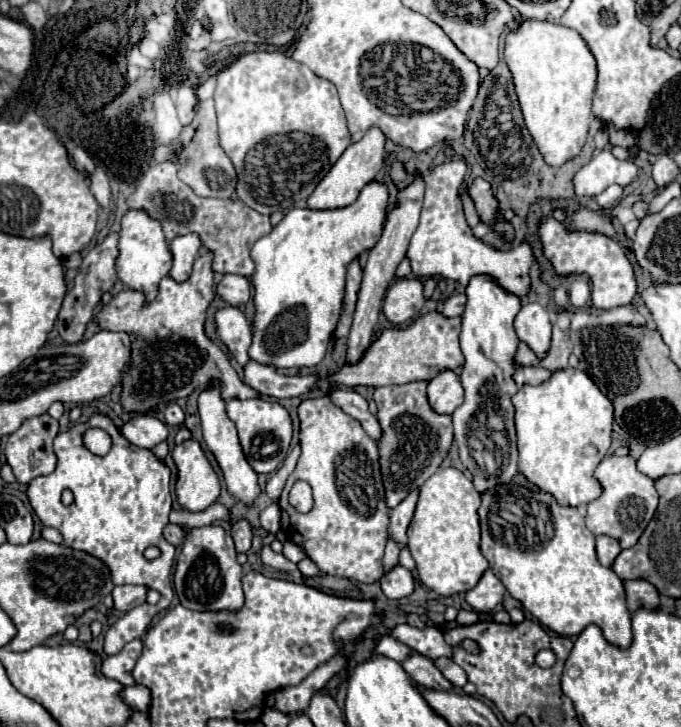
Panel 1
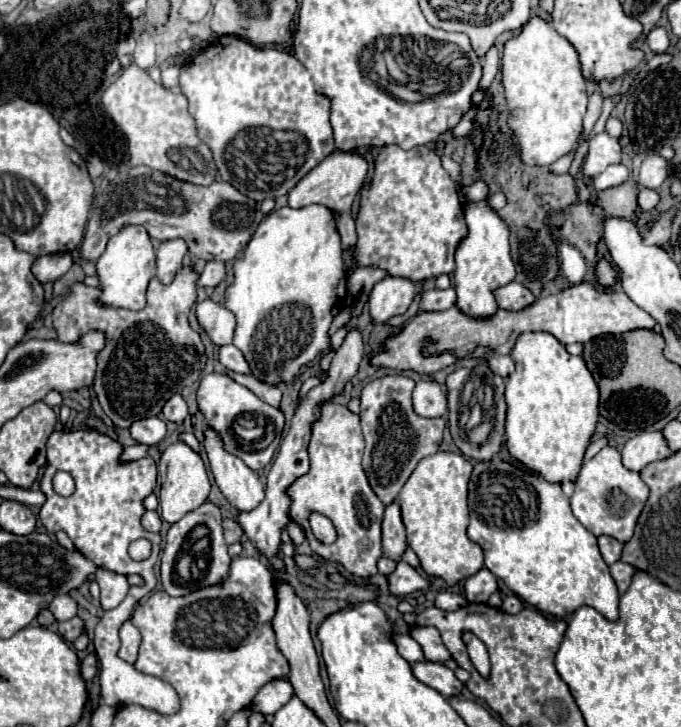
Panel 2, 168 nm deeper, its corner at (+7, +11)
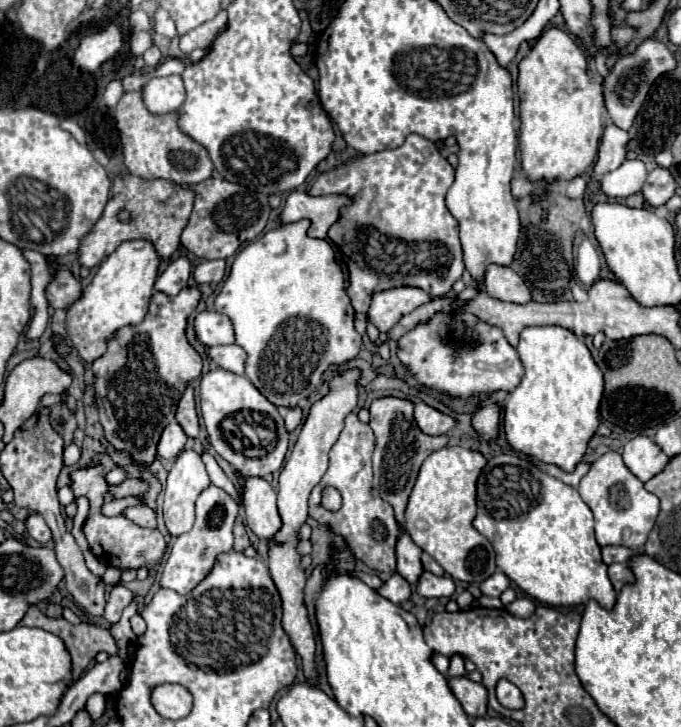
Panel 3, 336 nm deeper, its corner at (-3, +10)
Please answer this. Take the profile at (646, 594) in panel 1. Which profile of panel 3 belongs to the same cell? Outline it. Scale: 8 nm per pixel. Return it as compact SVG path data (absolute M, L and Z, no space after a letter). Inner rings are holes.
M612 563L612 565L608 565L608 577L610 577L616 593L622 589L622 585L634 581L634 575L630 573L628 563Z

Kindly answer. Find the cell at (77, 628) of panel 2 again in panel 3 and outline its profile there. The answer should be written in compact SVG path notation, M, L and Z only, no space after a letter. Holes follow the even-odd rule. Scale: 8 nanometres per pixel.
M36 605L28 607L26 615L22 617L22 621L18 625L40 627L48 633L58 635L64 641L64 645L72 657L72 683L76 683L80 679L80 675L88 669L88 665L94 661L94 657L100 651L106 651L108 655L118 653L116 639L112 637L110 631L90 625L90 623L72 625L64 617L50 619Z

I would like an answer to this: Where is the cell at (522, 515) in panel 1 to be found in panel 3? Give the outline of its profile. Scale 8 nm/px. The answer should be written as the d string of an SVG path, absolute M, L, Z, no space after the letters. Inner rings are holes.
M502 453L486 463L478 477L478 513L474 527L492 543L498 569L540 603L552 607L574 607L588 599L596 599L604 609L614 607L616 593L594 539L594 517L590 507L574 487L542 473L530 459L516 457L516 453Z

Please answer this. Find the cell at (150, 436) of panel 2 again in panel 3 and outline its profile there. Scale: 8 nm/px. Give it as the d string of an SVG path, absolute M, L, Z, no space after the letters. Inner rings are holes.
M172 421L172 423L164 429L164 433L162 433L162 437L160 437L158 455L164 457L164 459L174 459L174 457L178 457L178 455L184 451L186 439L188 439L188 437L186 437L186 433L182 431L182 427L180 427L176 421Z

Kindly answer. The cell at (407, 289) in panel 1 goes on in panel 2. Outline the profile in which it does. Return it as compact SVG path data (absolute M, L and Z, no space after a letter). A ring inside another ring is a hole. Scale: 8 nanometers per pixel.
M386 276L370 292L370 316L374 322L388 322L408 310L416 294L414 282L408 278Z

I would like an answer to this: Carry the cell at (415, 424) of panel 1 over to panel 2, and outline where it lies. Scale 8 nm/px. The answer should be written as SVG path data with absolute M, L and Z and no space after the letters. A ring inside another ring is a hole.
M382 376L368 382L360 396L360 400L364 398L360 422L366 438L362 468L370 480L372 490L384 504L396 500L416 464L438 450L446 426L444 418L424 418L414 412L410 394L412 388L414 380L408 376ZM416 452L420 452L420 456Z

